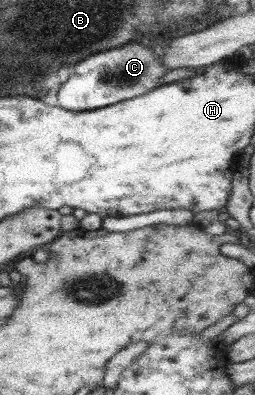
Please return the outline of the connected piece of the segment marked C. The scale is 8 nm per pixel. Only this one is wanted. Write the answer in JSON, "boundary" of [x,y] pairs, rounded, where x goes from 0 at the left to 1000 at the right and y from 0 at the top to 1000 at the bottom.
{"boundary":[[[533,101],[510,104],[486,111],[482,119],[376,134],[278,170],[278,185],[267,200],[235,215],[224,230],[224,268],[271,284],[333,284],[392,276],[420,266],[580,235],[588,225],[627,218],[620,200],[647,182],[647,170],[616,154],[616,139],[604,132],[573,124],[573,119],[557,119],[557,111]]]}

